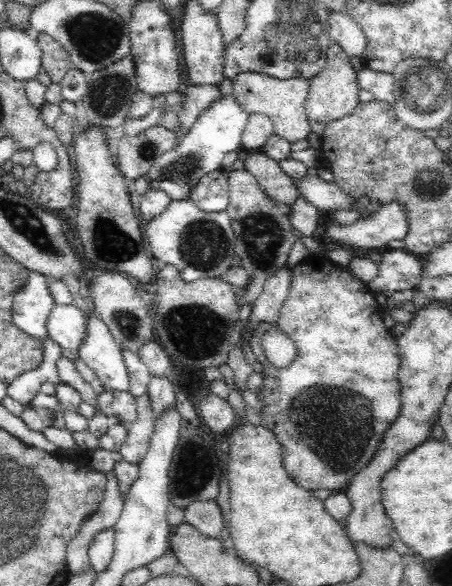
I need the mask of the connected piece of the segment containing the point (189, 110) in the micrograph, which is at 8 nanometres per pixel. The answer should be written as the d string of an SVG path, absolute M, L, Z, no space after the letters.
M207 85L201 87L190 86L187 93L184 94L182 109L177 113L179 130L174 132L177 138L181 139L189 132L191 126L195 124L195 120L213 104L220 100L222 94L219 87L209 87Z

